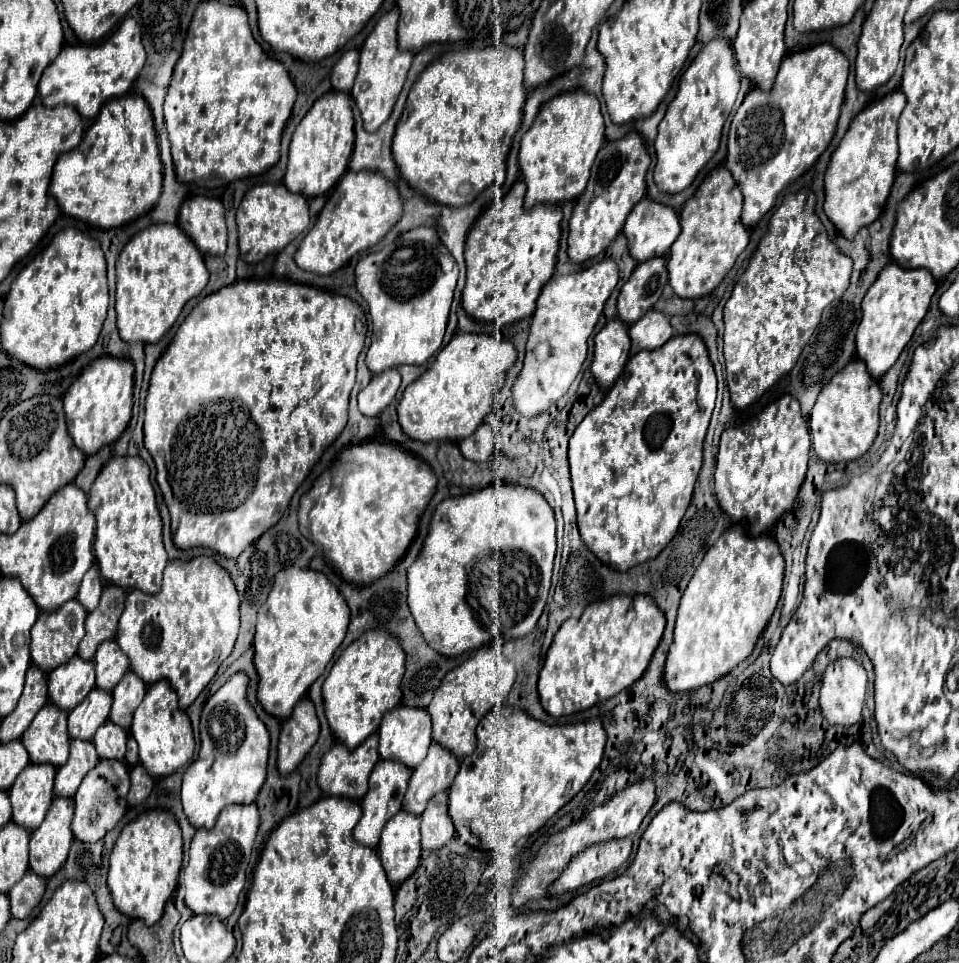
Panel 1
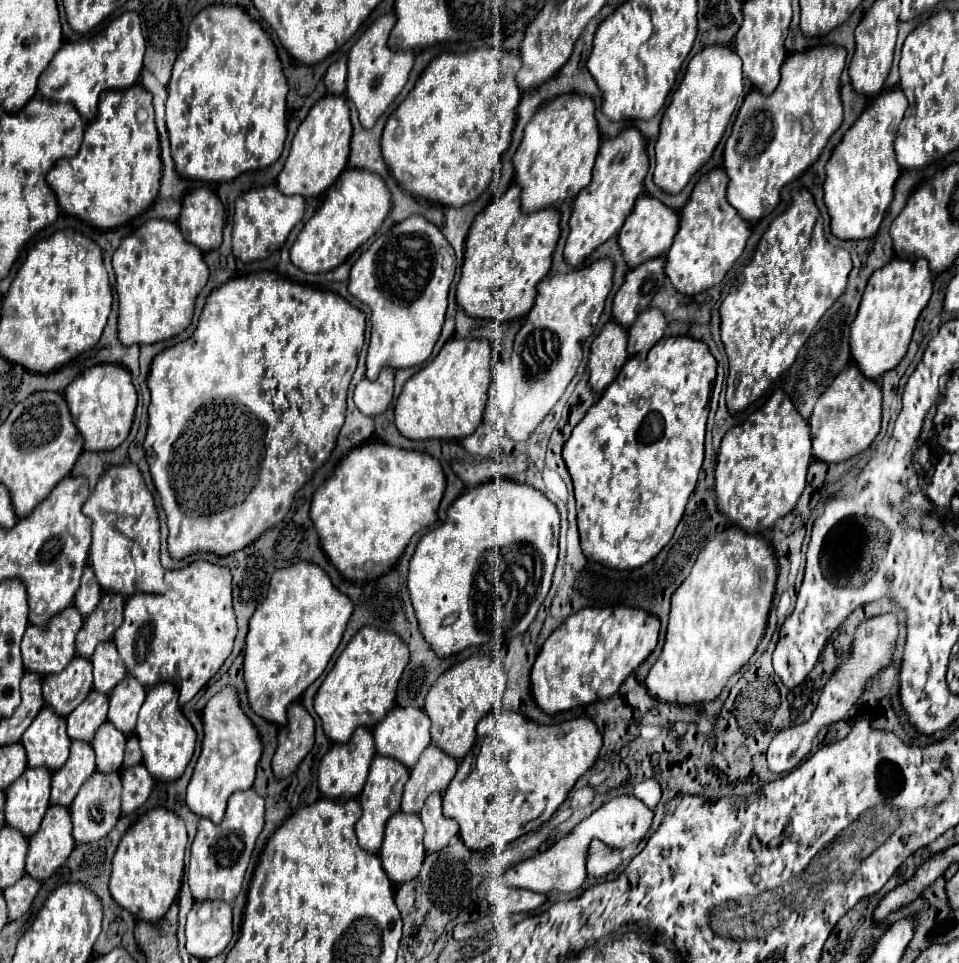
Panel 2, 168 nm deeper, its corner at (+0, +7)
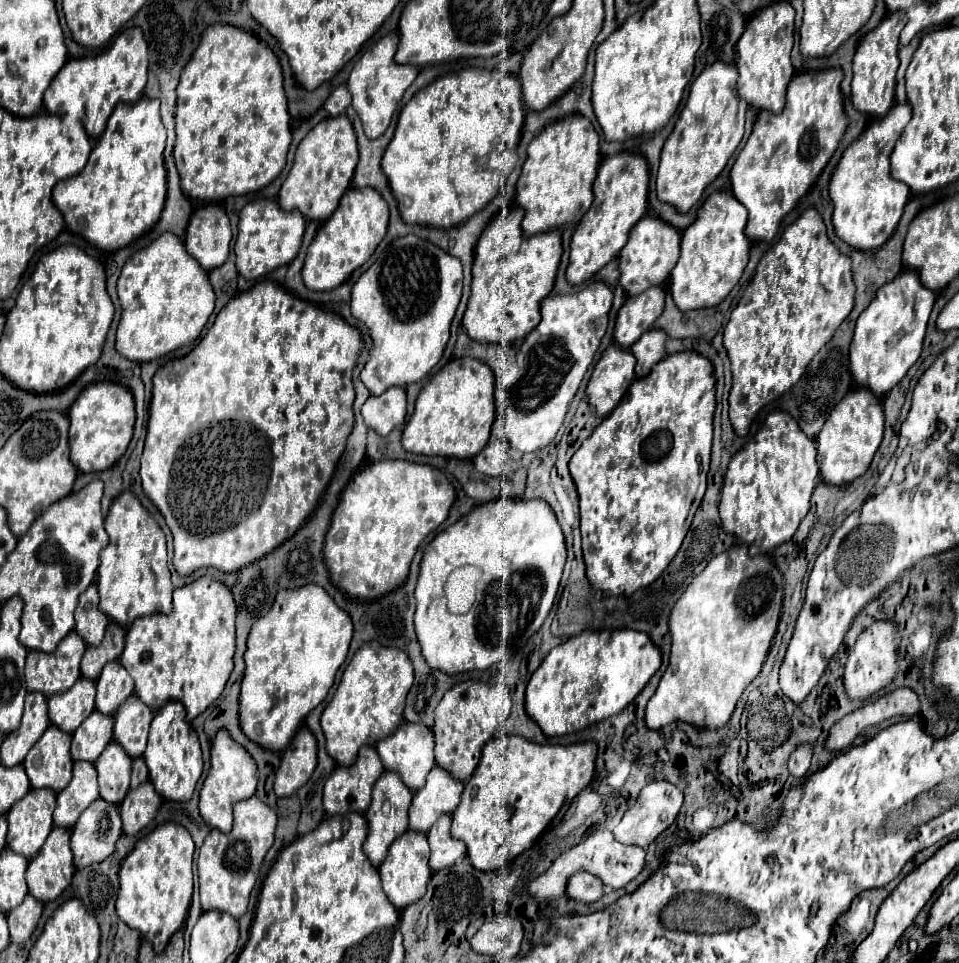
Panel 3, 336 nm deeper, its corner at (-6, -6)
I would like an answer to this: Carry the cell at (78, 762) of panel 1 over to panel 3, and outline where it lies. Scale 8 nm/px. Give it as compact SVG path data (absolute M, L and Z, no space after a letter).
M76 761L70 785L58 793L54 825L72 829L80 813L96 799L98 799L98 779L94 765L88 761Z

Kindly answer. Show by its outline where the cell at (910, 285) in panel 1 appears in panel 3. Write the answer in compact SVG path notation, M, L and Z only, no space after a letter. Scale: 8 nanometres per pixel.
M912 271L900 273L894 281L882 285L870 305L860 313L850 343L850 375L860 387L868 387L876 397L884 397L902 381L922 351L928 317L936 295L926 289Z

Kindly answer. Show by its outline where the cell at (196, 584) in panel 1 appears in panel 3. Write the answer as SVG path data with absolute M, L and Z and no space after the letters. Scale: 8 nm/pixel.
M208 575L192 581L186 587L174 589L174 609L170 615L156 613L136 619L136 623L132 623L126 633L126 647L120 657L120 663L134 679L136 695L140 697L140 701L152 707L152 711L158 711L164 703L168 703L168 699L176 699L184 703L188 711L188 721L206 711L222 695L234 667L234 619L236 603L232 591L224 583Z

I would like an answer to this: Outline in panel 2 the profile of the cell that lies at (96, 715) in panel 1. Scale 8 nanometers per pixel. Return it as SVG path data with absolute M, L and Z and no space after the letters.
M92 690L88 698L66 718L68 736L72 740L90 742L98 726L106 722L106 712L108 712L108 694Z

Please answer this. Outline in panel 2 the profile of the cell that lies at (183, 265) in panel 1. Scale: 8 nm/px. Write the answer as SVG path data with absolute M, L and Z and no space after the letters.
M148 220L134 234L122 238L118 250L112 256L112 266L116 274L116 294L118 294L118 338L122 344L154 344L166 338L180 334L192 318L194 300L208 280L208 266L202 252L196 246L190 246L182 238L182 232L174 222L166 220Z

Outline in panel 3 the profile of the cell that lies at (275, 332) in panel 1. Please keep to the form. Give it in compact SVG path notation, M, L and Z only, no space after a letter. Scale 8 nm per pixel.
M258 281L248 291L240 293L238 297L226 303L226 307L216 315L212 327L202 337L202 341L182 361L166 363L156 371L150 401L148 433L140 457L140 477L146 497L152 499L152 503L164 515L164 521L174 537L174 569L180 575L190 575L202 567L214 567L222 573L242 569L254 563L256 559L262 559L264 555L272 553L276 547L280 547L280 543L284 543L284 539L290 539L308 521L308 515L312 515L312 511L320 503L322 493L326 491L334 475L336 463L352 431L352 369L356 365L360 345L360 331L348 325L340 315L322 311L320 307L302 301L278 283Z

